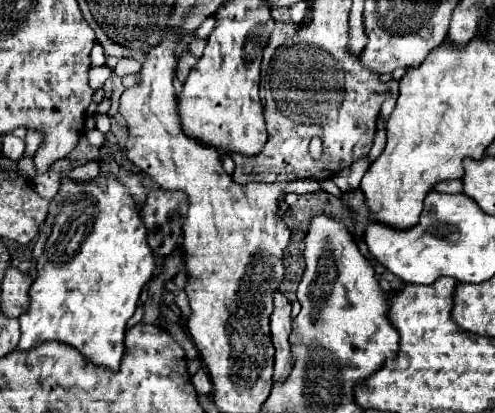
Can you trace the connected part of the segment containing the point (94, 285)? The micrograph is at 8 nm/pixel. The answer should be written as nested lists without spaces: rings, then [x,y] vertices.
[[[102,173],[86,183],[62,177],[56,197],[50,199],[48,217],[40,227],[38,241],[34,245],[34,259],[36,279],[30,287],[30,309],[20,315],[22,337],[18,349],[24,351],[40,345],[42,341],[56,339],[80,349],[88,361],[118,371],[124,353],[126,323],[134,315],[140,293],[152,279],[156,267],[154,253],[146,243],[146,227],[128,187],[112,173]]]

